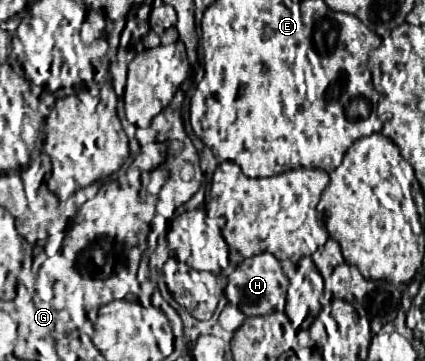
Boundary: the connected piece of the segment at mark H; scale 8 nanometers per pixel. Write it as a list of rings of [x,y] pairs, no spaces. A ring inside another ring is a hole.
[[[259,253],[255,257],[243,259],[243,263],[229,275],[229,285],[225,289],[225,295],[229,299],[231,305],[239,307],[247,317],[251,315],[267,315],[271,311],[275,311],[279,299],[285,299],[285,285],[289,281],[283,277],[281,271],[281,263],[271,255],[271,253]],[[281,279],[283,279],[283,287],[281,287]]]

